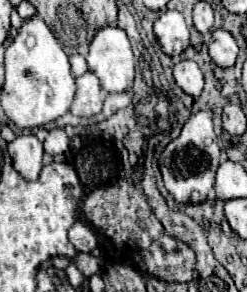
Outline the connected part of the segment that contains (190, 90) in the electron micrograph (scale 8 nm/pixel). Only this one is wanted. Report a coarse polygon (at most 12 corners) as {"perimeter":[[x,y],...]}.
{"perimeter":[[195,61],[173,67],[175,83],[191,97],[203,91],[203,73]]}

